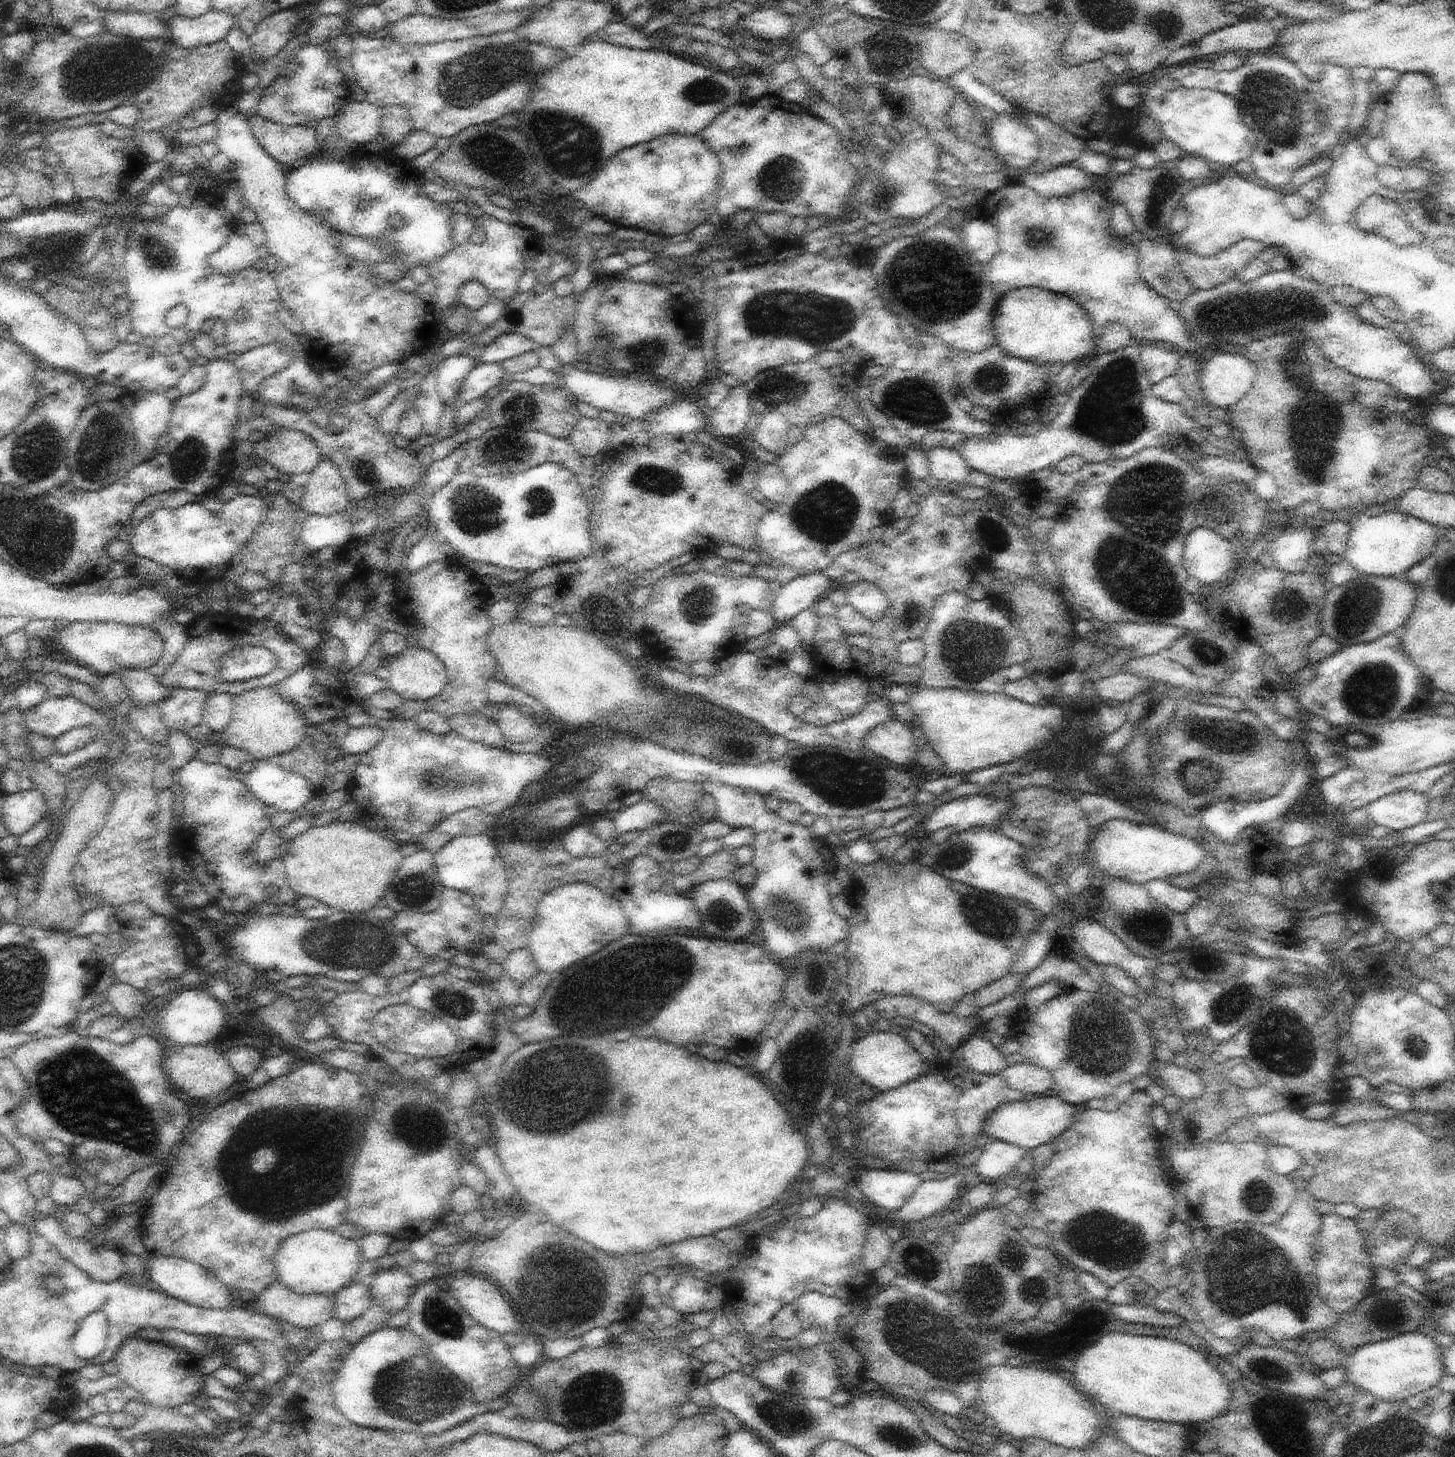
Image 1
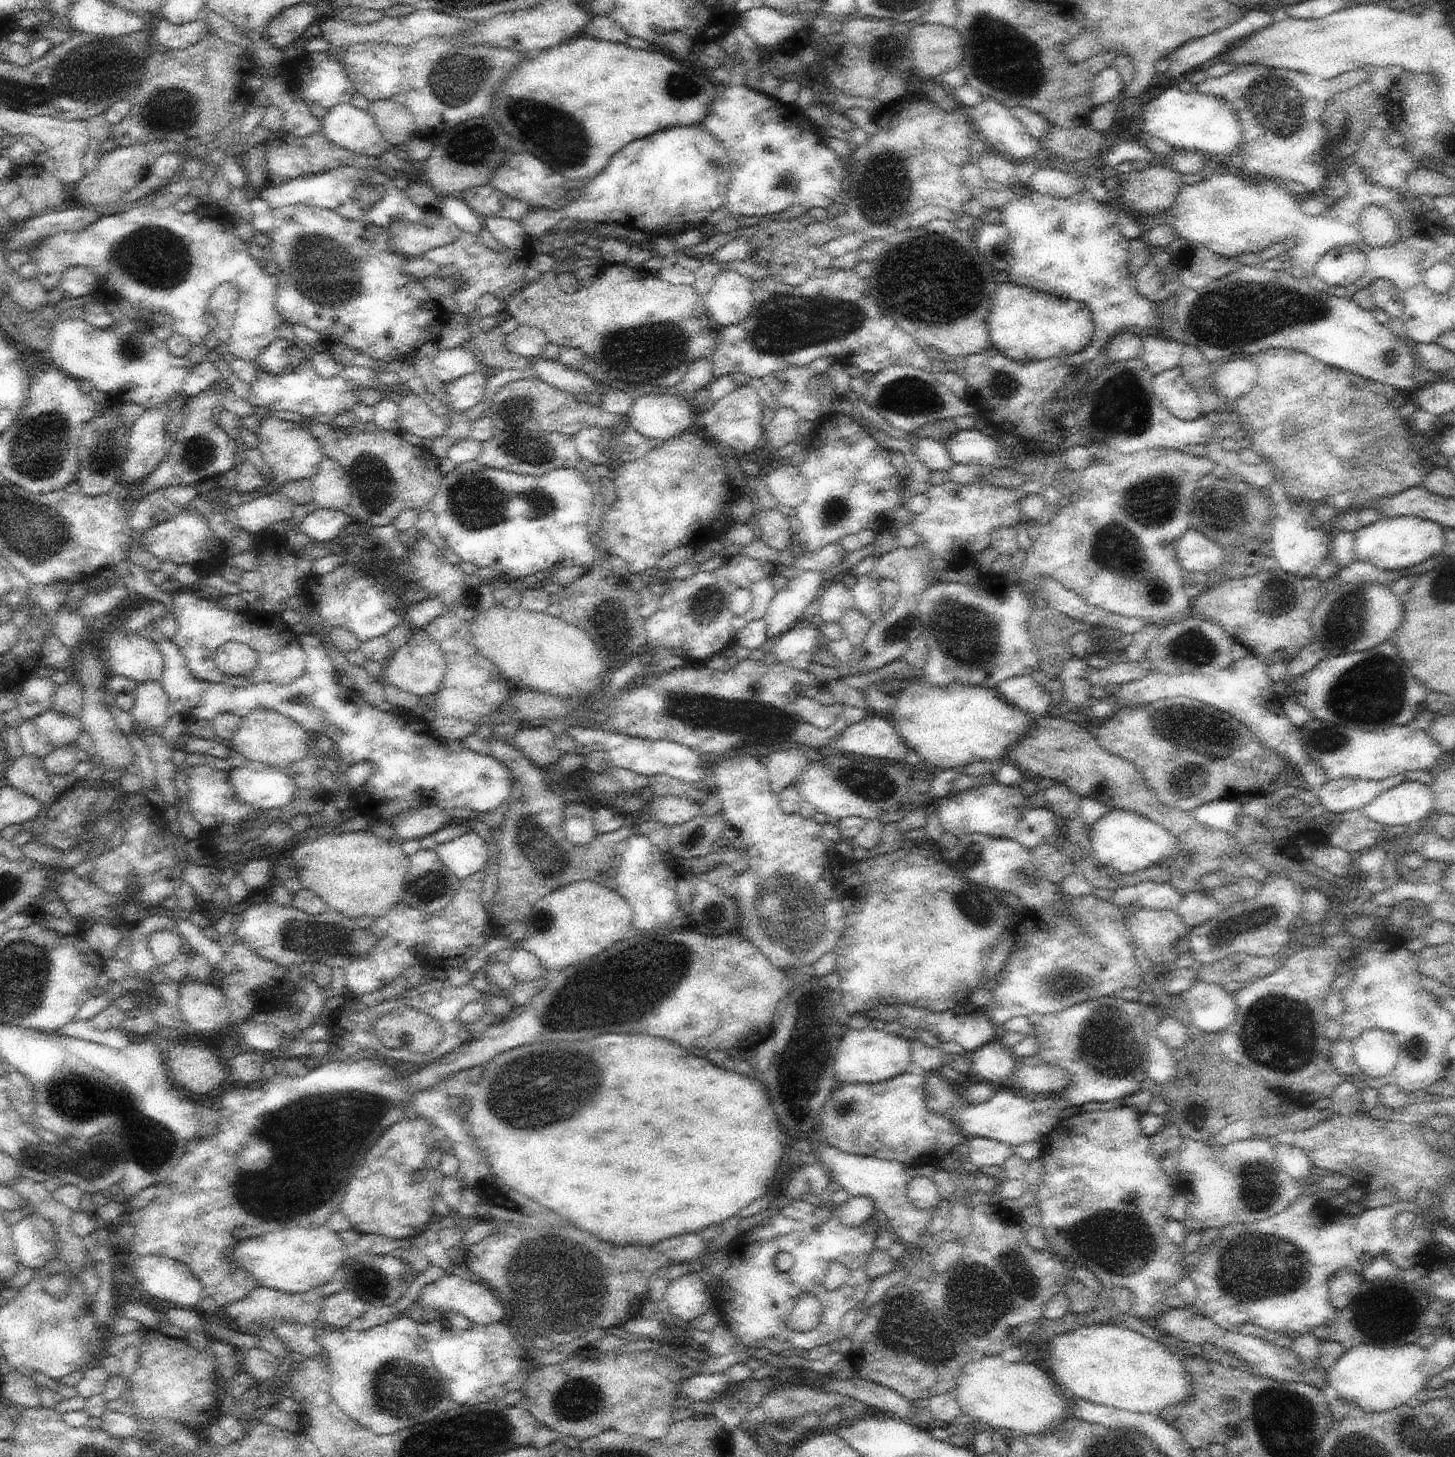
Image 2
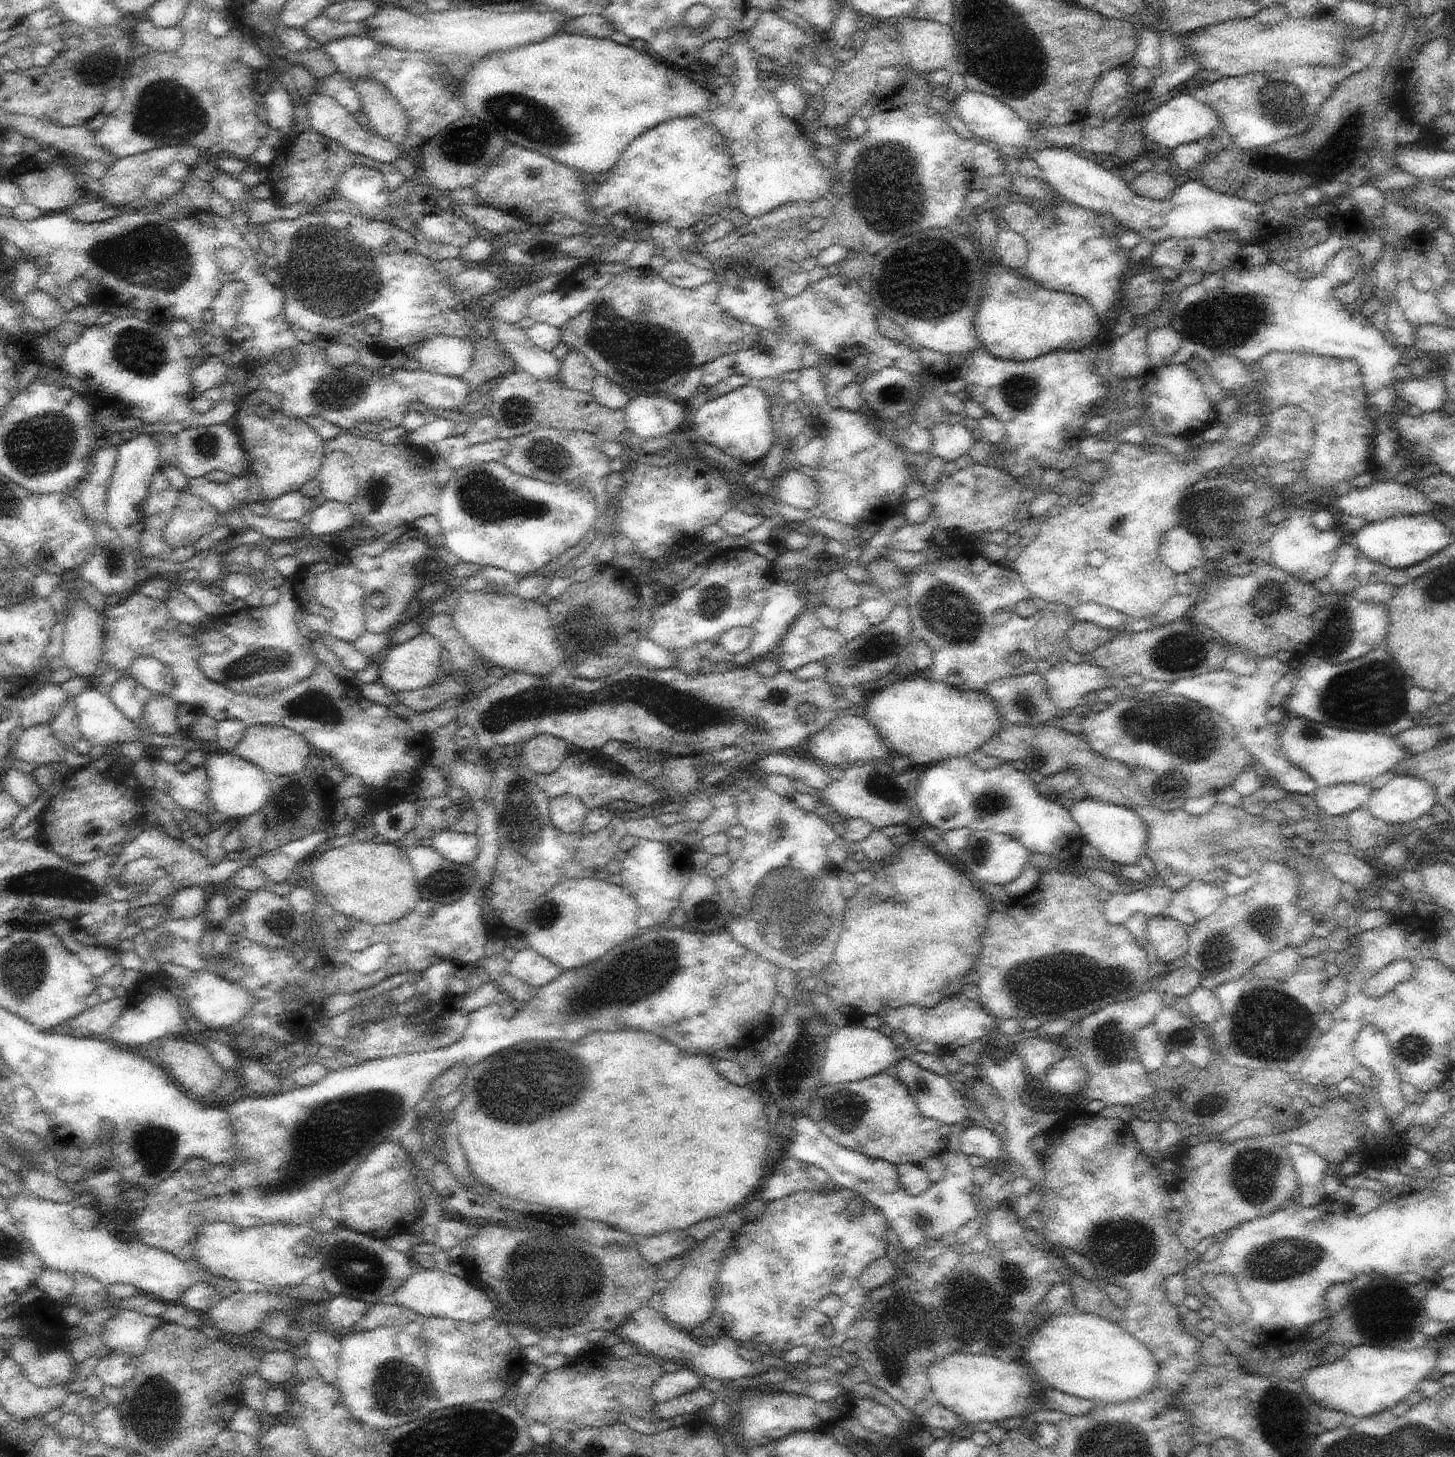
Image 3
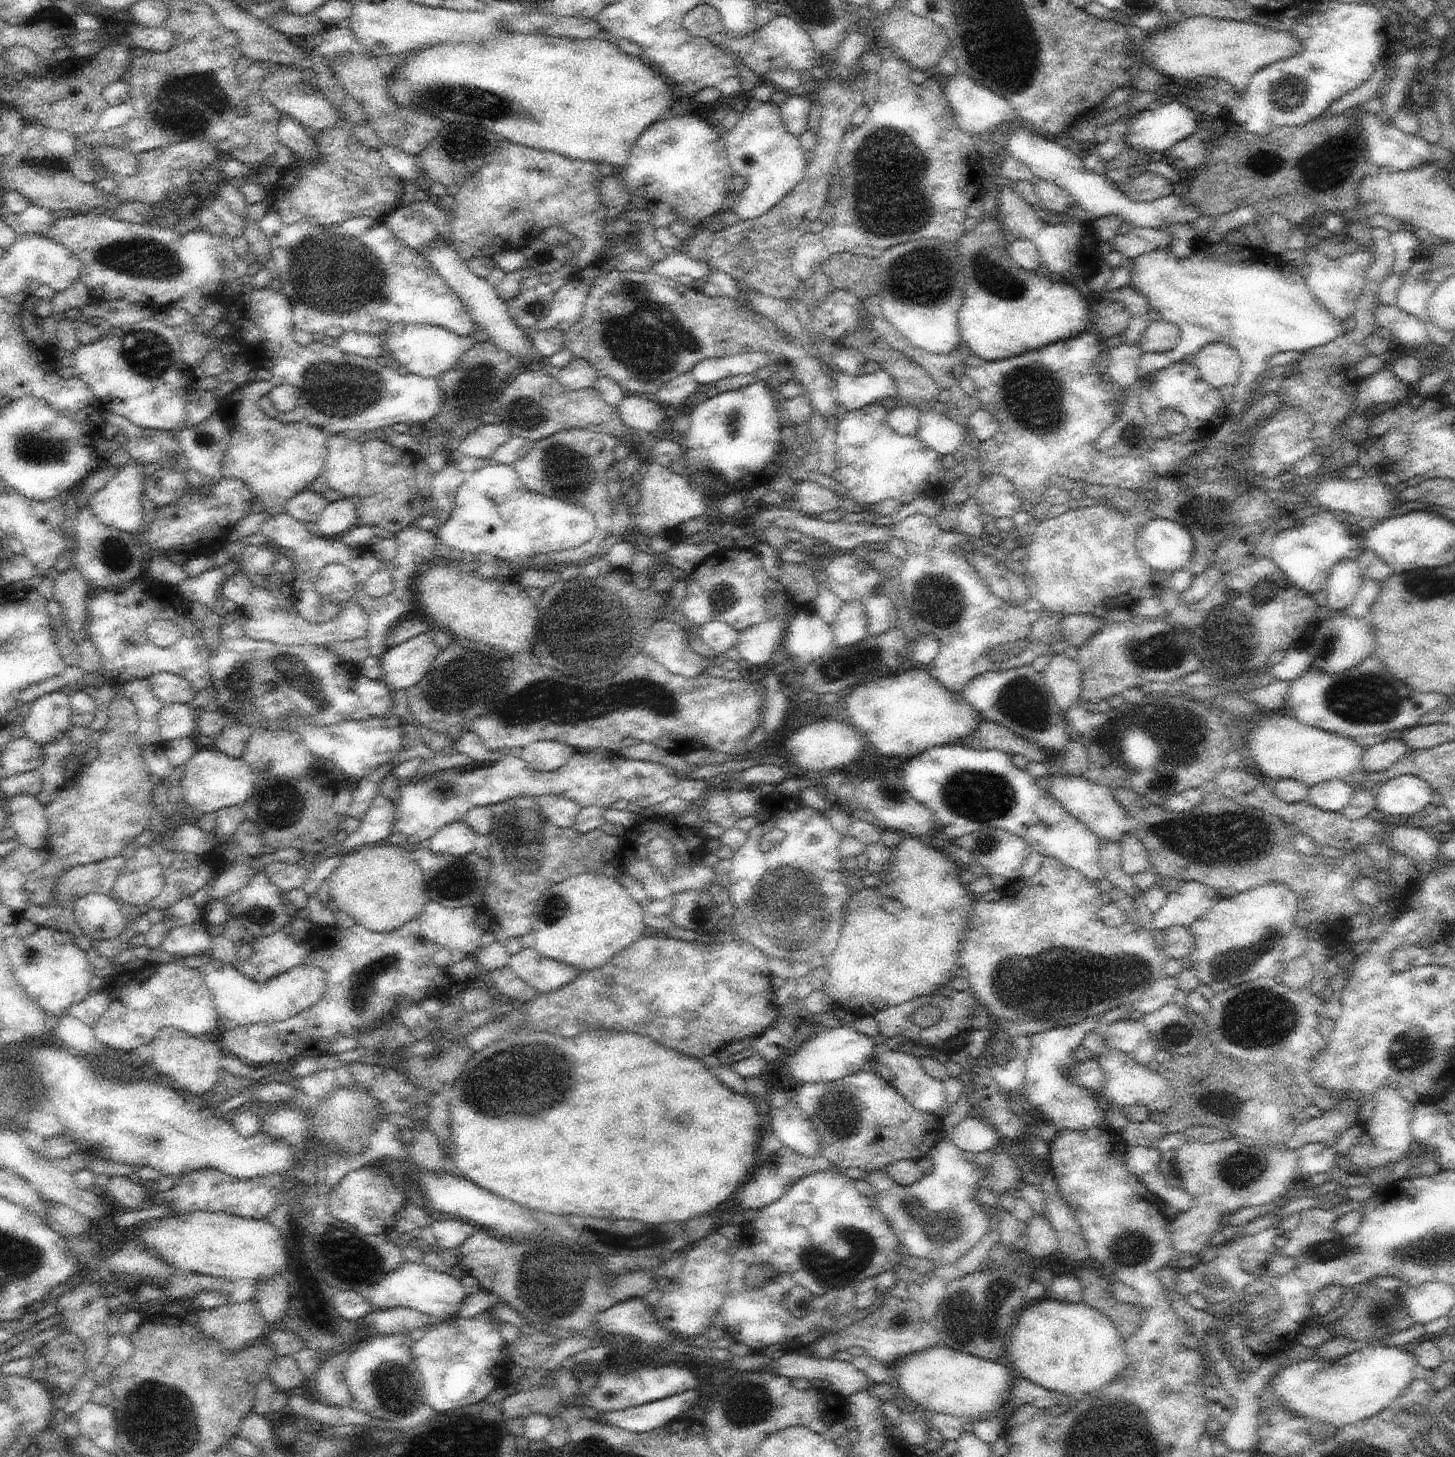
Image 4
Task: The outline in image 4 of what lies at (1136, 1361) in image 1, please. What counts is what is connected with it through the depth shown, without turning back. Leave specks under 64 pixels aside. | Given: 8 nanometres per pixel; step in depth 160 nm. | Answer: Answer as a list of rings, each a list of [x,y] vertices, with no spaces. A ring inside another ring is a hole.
[[[1050,1294],[1037,1301],[1028,1302],[1017,1315],[1006,1356],[1008,1358],[1005,1362],[1017,1371],[1016,1374],[1042,1388],[1076,1396],[1076,1400],[1082,1400],[1084,1394],[1100,1392],[1100,1388],[1108,1387],[1108,1384],[1113,1383],[1122,1371],[1128,1370],[1125,1342],[1114,1323],[1103,1312],[1084,1301],[1079,1303],[1059,1301]]]

